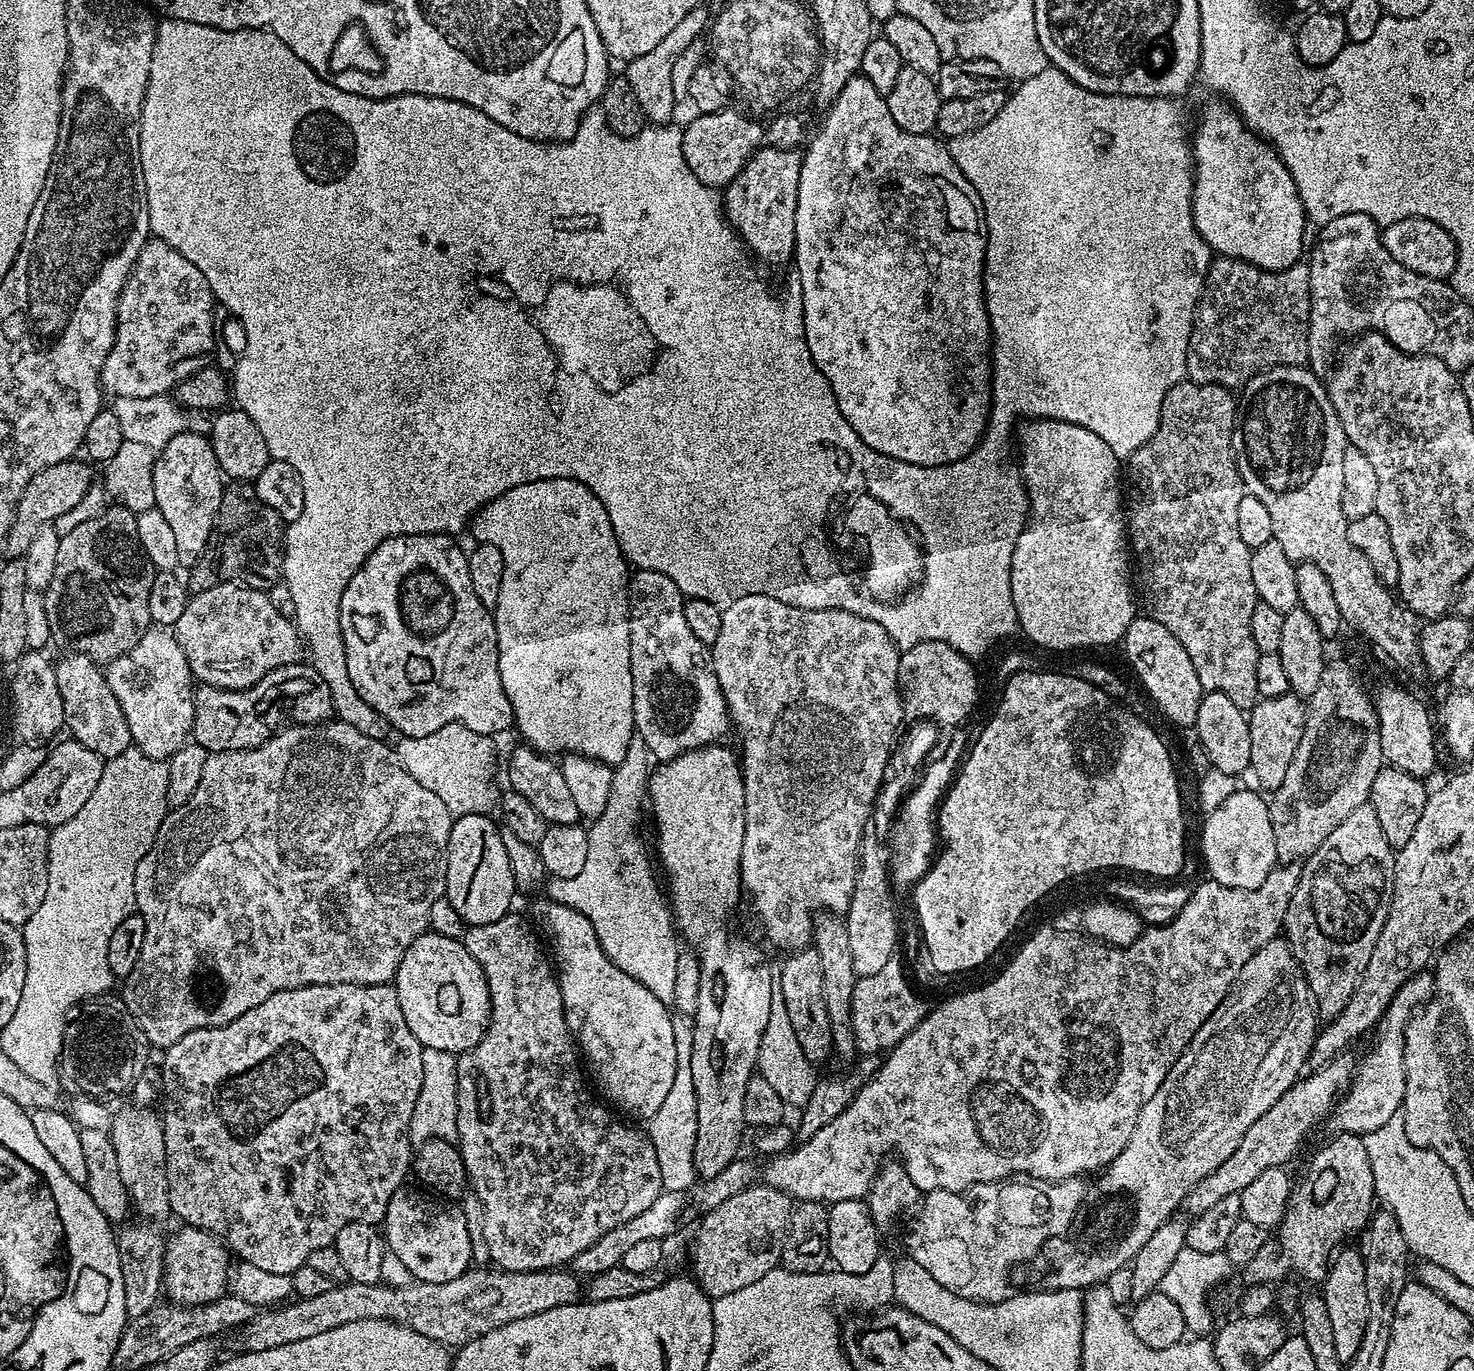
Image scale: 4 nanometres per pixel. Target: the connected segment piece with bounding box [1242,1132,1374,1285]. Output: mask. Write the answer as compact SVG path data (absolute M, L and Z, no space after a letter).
M1341 1132L1331 1138L1333 1140L1326 1141L1309 1158L1304 1177L1295 1181L1284 1221L1278 1229L1280 1252L1275 1252L1272 1246L1258 1250L1258 1255L1249 1264L1243 1265L1245 1285L1271 1285L1274 1280L1280 1280L1292 1271L1308 1280L1323 1281L1330 1257L1347 1241L1344 1239L1352 1235L1355 1237L1367 1226L1374 1211L1374 1193L1364 1137Z

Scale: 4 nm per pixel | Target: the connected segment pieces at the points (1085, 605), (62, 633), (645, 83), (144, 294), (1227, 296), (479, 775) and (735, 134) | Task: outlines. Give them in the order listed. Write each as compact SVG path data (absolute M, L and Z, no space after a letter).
M1029 419L1018 428L1018 466L1024 477L1024 486L1028 491L1028 522L1014 548L1014 558L1010 566L1010 594L1014 598L1016 623L1019 631L1025 632L1040 648L1049 648L1052 652L1068 652L1071 648L1100 648L1103 644L1123 641L1130 622L1138 615L1138 596L1134 591L1134 572L1130 567L1130 541L1126 527L1126 504L1122 499L1122 460L1110 450L1094 430L1078 426L1074 422L1061 420Z
M111 507L74 525L68 533L64 532L60 536L54 576L43 591L51 643L61 644L65 648L63 651L68 654L86 654L86 658L95 660L101 666L129 652L152 624L150 586L154 569L138 542L137 513L128 508Z
M701 6L690 14L686 14L686 18L682 18L682 22L678 22L678 26L674 26L674 30L670 30L670 34L666 34L666 38L662 38L662 42L658 42L658 46L654 46L654 50L650 50L650 54L642 54L642 58L627 61L626 75L634 90L634 98L638 98L638 106L642 106L645 121L651 122L653 125L663 126L669 123L673 119L672 111L678 108L671 77L673 67L678 62L678 58L682 54L686 54L688 47L701 39L700 35L703 32L705 35L710 24L710 12L708 16L706 8Z
M149 239L142 254L138 254L136 265L116 303L116 337L100 371L101 389L107 395L109 392L112 398L163 397L164 392L171 393L177 384L190 378L190 374L198 374L198 370L209 367L218 339L212 308L214 297L202 270L198 270L194 262L186 262L186 258L164 240Z
M1216 256L1204 277L1204 292L1196 307L1186 354L1187 379L1196 384L1221 384L1229 390L1243 389L1248 379L1275 364L1308 364L1310 318L1310 270L1301 262L1281 272L1267 272L1229 256Z
M447 723L433 734L403 736L397 741L394 747L401 766L445 803L453 819L467 814L489 815L495 809L498 791L493 737L478 734L462 723Z
M735 107L723 108L721 112L702 112L693 115L688 125L683 125L684 153L694 178L708 188L723 190L746 166L746 162L765 143L765 125L735 112Z

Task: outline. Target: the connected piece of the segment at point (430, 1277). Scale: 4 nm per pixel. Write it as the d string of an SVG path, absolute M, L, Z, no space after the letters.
M408 1186L394 1190L394 1198L386 1206L382 1235L387 1251L391 1255L393 1252L397 1262L412 1275L409 1277L417 1281L450 1282L450 1278L458 1278L458 1274L473 1267L474 1232L469 1217L456 1208L443 1208L440 1204L416 1204L416 1196Z

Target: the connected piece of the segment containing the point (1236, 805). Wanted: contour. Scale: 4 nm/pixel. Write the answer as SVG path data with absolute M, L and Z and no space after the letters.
M1238 788L1218 809L1207 813L1204 818L1200 848L1207 875L1230 889L1262 886L1278 862L1267 799L1262 798L1259 791L1256 792Z

